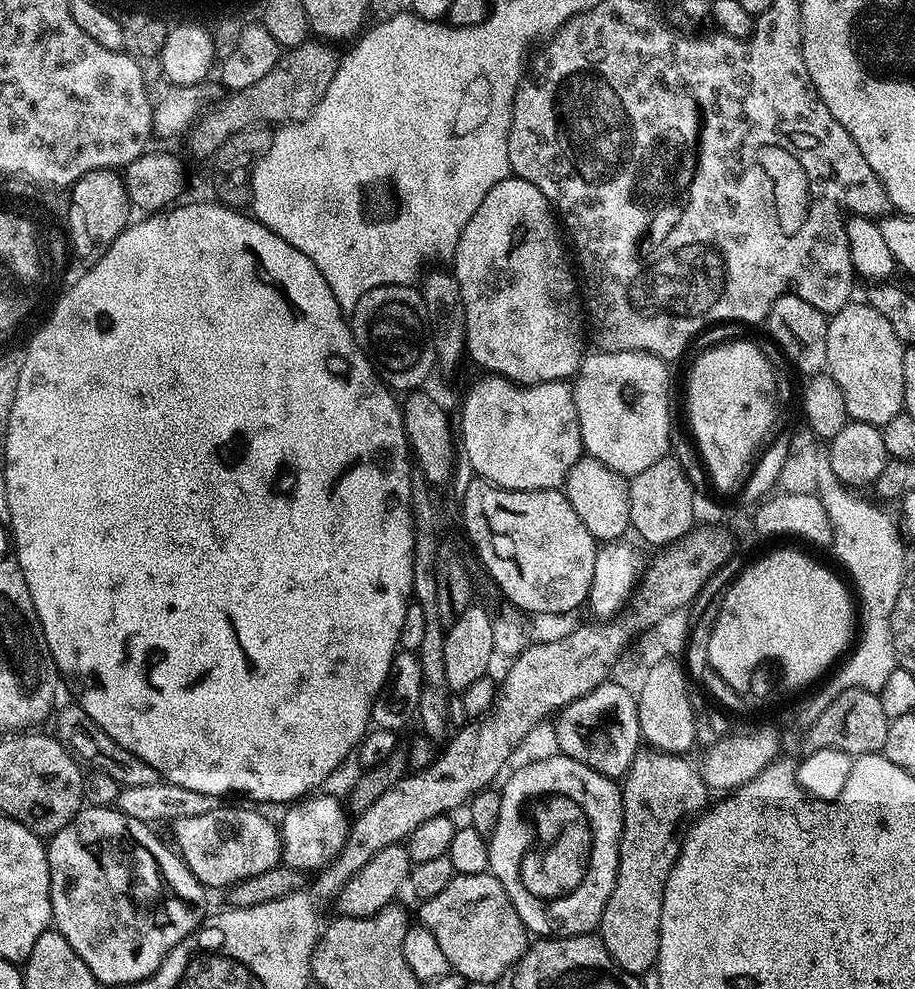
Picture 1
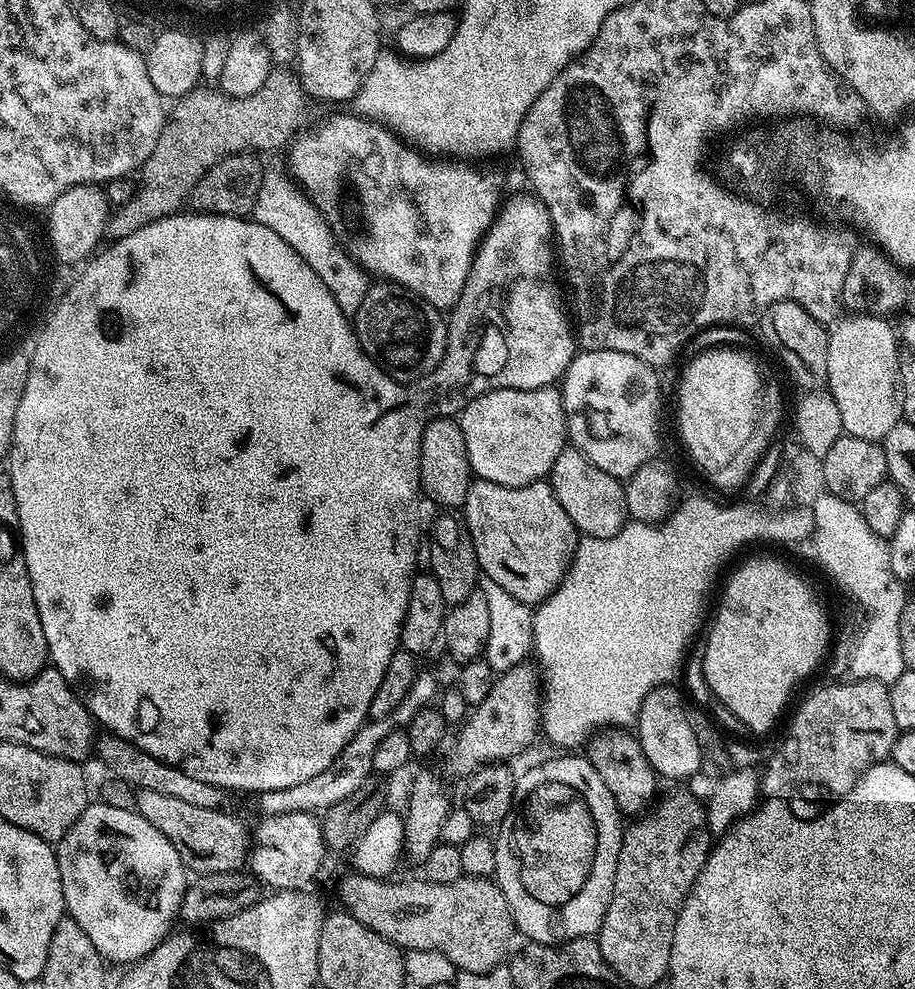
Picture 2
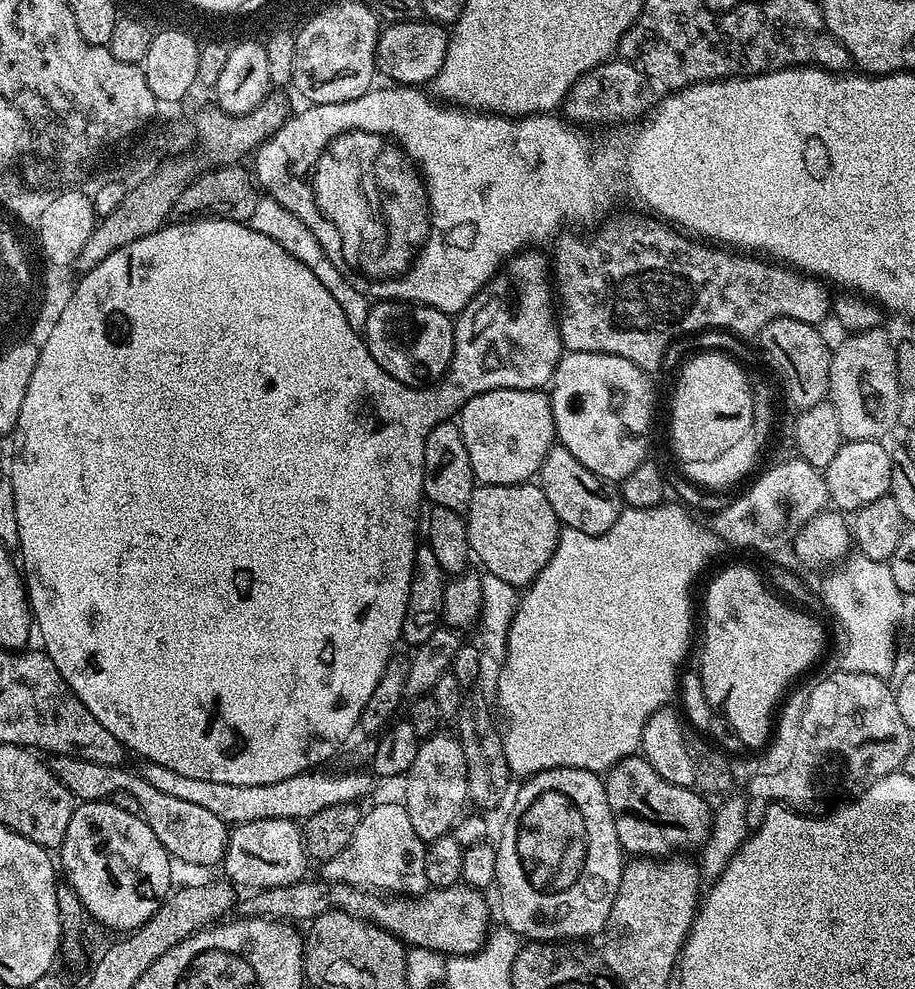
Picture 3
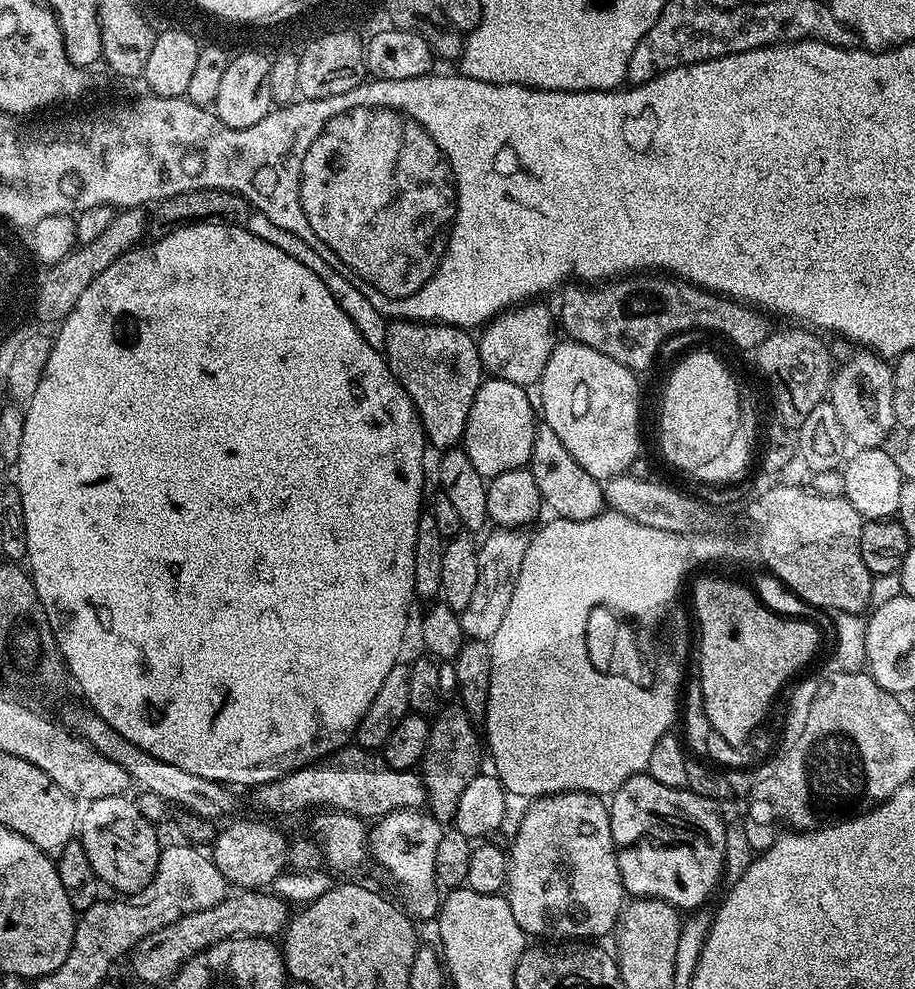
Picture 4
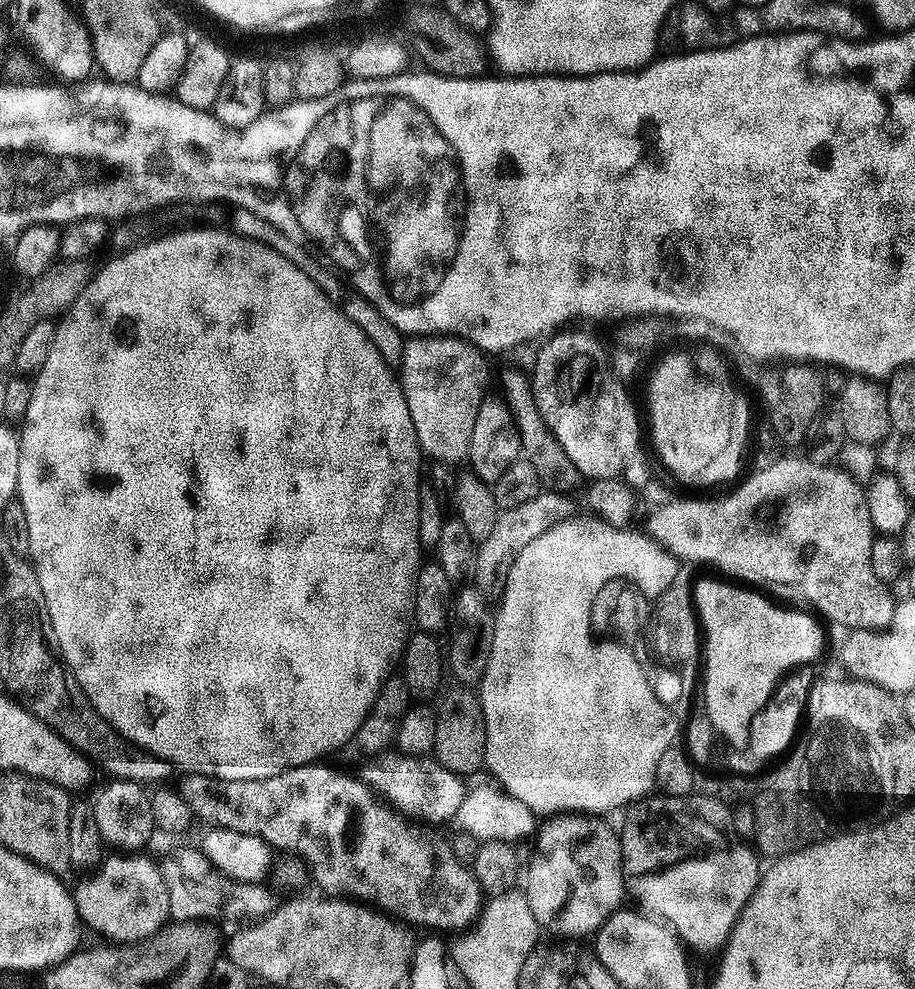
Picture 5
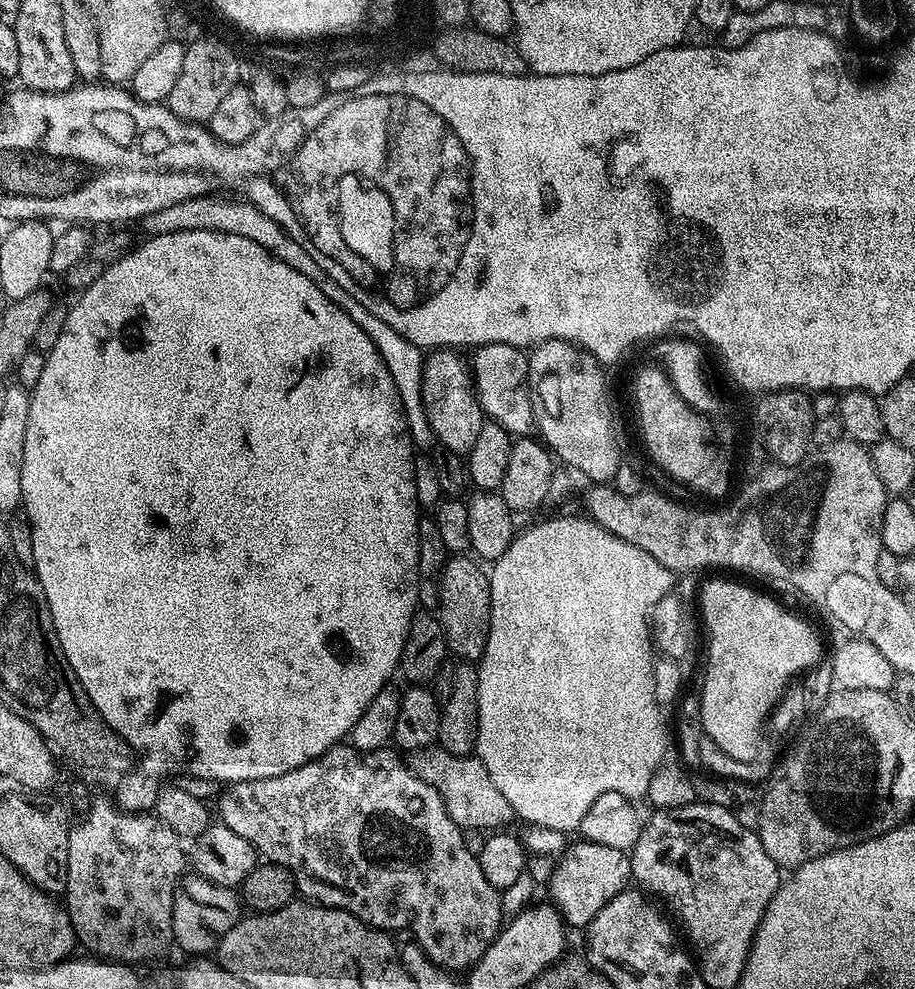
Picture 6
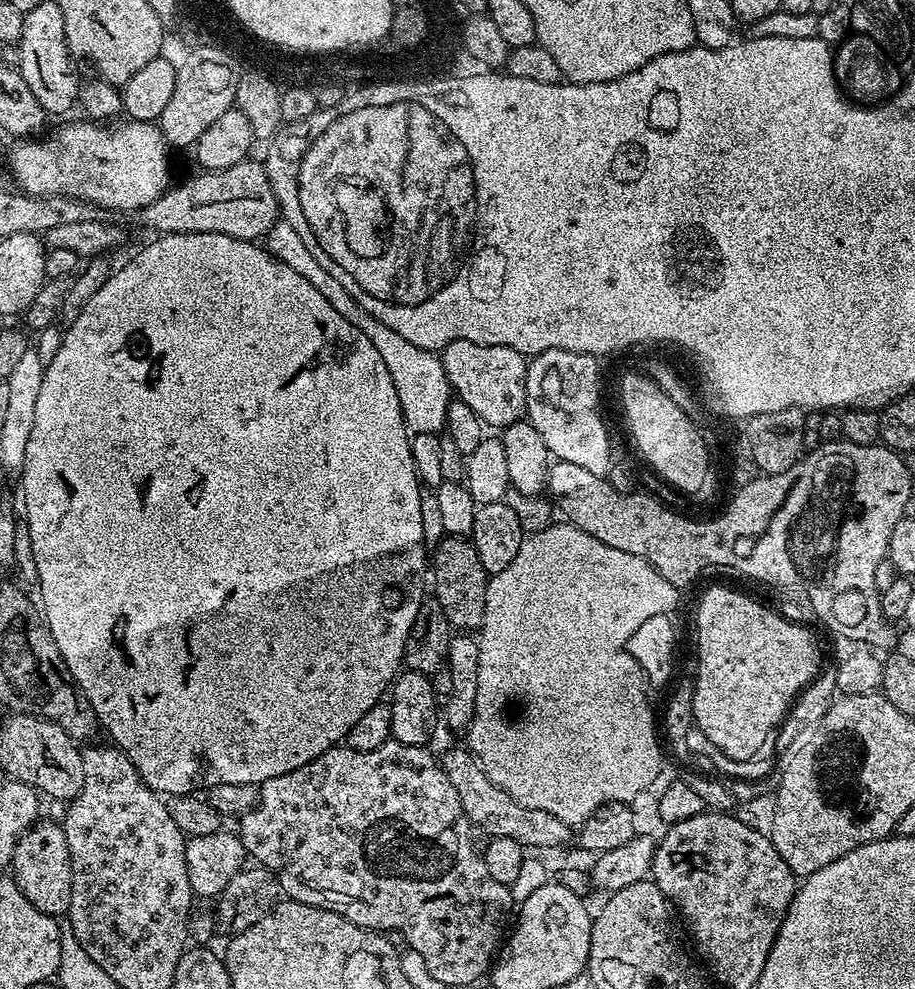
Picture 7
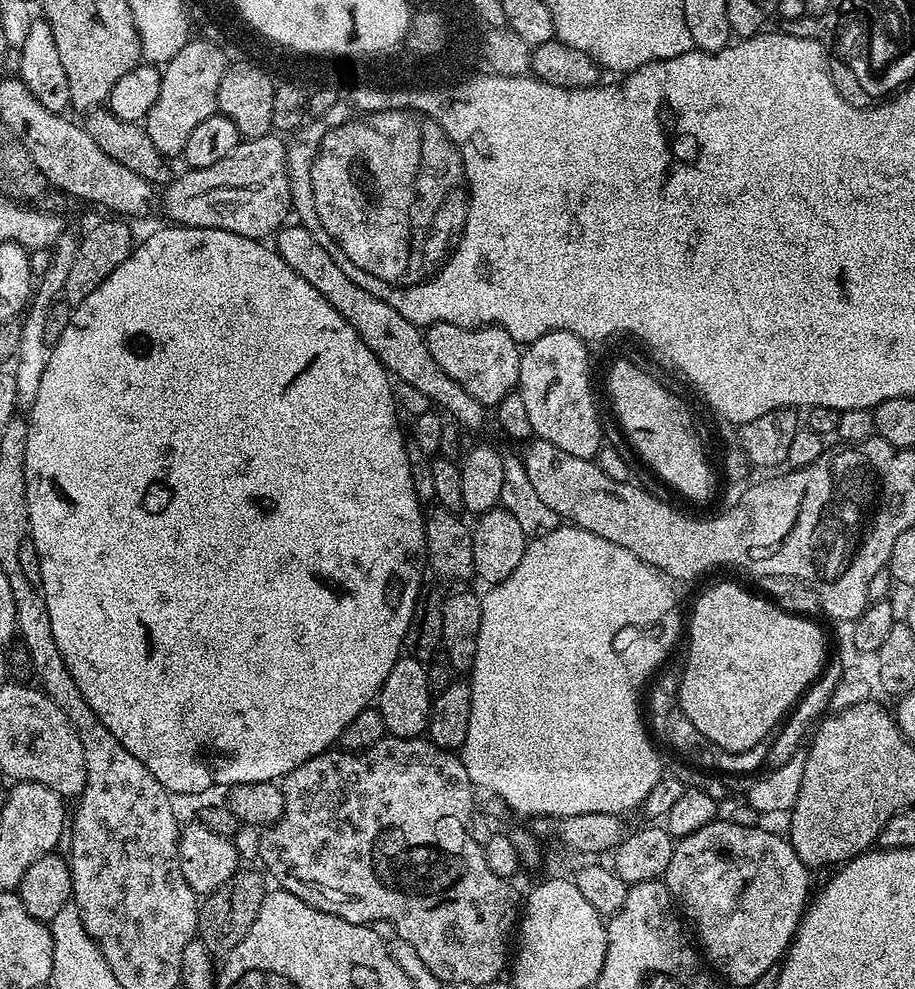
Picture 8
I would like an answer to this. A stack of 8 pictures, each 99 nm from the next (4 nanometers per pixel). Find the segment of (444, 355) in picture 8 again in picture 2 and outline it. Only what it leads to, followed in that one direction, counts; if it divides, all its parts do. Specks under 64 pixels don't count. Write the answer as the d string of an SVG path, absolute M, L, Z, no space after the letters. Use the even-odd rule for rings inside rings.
M575 446L564 447L562 454L554 458L550 483L558 502L562 502L562 510L566 510L581 537L614 538L629 519L625 485L615 476L606 474L606 470L598 470L598 466L594 466L594 462L590 462L590 458L586 458L586 454L579 452Z

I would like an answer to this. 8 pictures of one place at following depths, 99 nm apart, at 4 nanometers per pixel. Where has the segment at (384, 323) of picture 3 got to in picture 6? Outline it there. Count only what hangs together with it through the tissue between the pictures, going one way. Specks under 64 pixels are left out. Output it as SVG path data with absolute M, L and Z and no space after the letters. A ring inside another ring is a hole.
M436 350L424 361L424 409L430 422L430 430L436 436L439 447L452 452L467 454L478 438L478 430L486 423L484 412L476 400L476 388L472 384L469 361L456 350Z

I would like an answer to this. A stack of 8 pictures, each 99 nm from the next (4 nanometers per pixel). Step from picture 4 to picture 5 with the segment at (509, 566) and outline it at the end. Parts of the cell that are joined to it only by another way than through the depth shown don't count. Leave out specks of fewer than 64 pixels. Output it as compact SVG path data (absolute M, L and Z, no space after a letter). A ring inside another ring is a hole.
M541 490L530 502L518 502L518 506L506 508L501 511L498 522L494 524L494 530L490 532L486 539L479 541L474 557L474 576L475 583L481 589L487 590L501 583L502 569L512 563L512 559L521 550L530 546L538 534L558 526L564 520L573 519L577 515L576 504L572 501L571 495L554 492L551 490Z

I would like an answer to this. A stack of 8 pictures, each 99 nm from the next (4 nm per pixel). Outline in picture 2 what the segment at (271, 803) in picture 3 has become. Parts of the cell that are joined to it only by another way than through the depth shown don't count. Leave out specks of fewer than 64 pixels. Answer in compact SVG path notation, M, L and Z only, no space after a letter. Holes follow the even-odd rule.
M107 730L101 733L101 736L99 733L94 740L94 756L97 756L109 768L108 772L113 777L124 779L136 790L154 790L155 793L166 794L167 798L178 798L184 802L190 802L190 806L217 808L218 802L222 799L221 789L215 788L213 784L190 778L183 768L162 762L146 754L146 750L138 750L138 746L126 742L120 736L113 736Z

